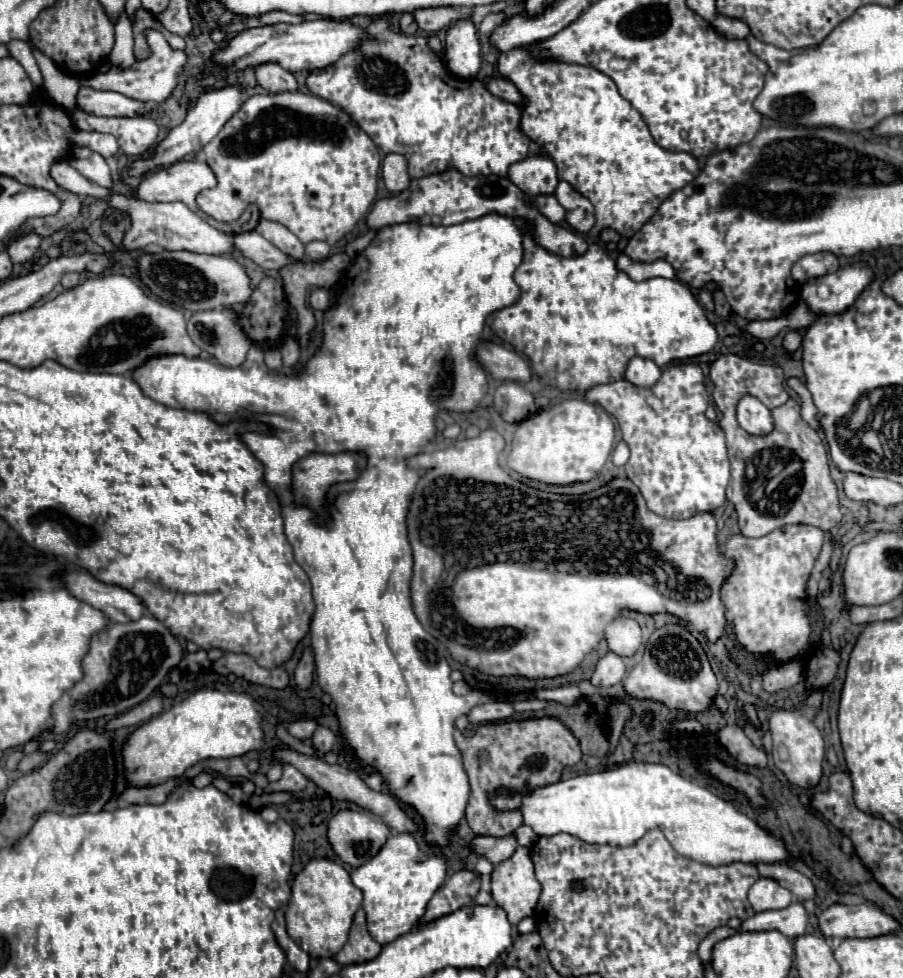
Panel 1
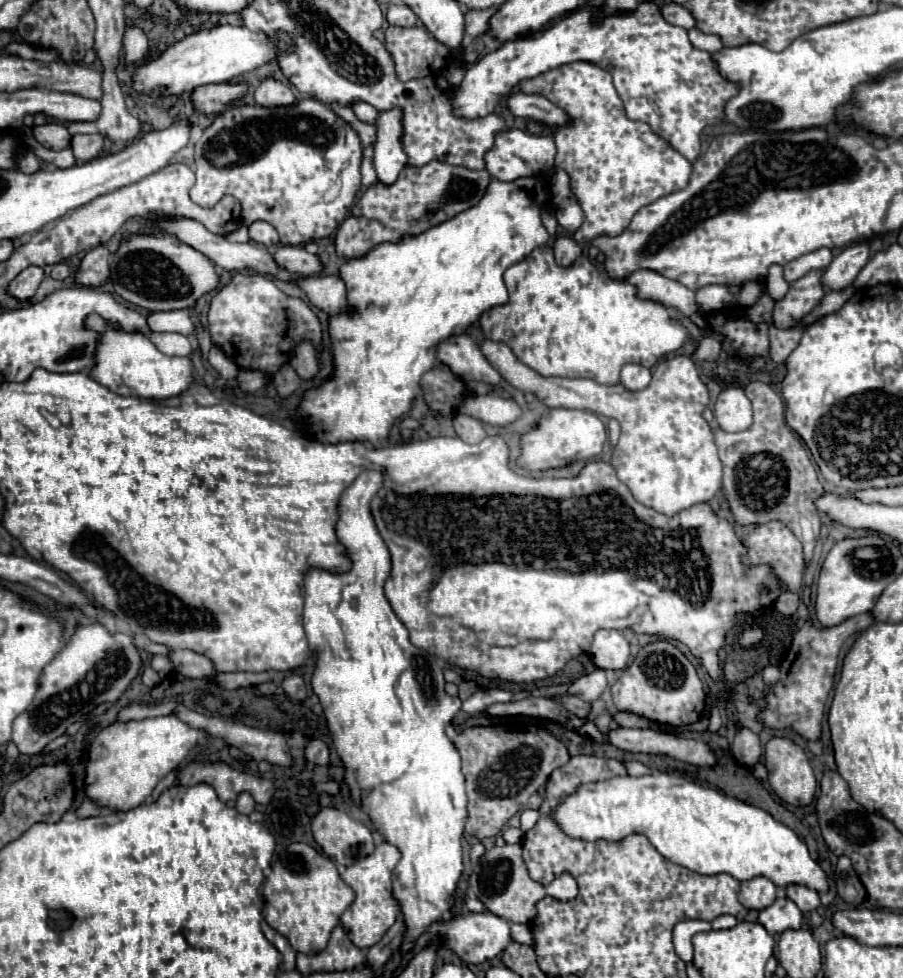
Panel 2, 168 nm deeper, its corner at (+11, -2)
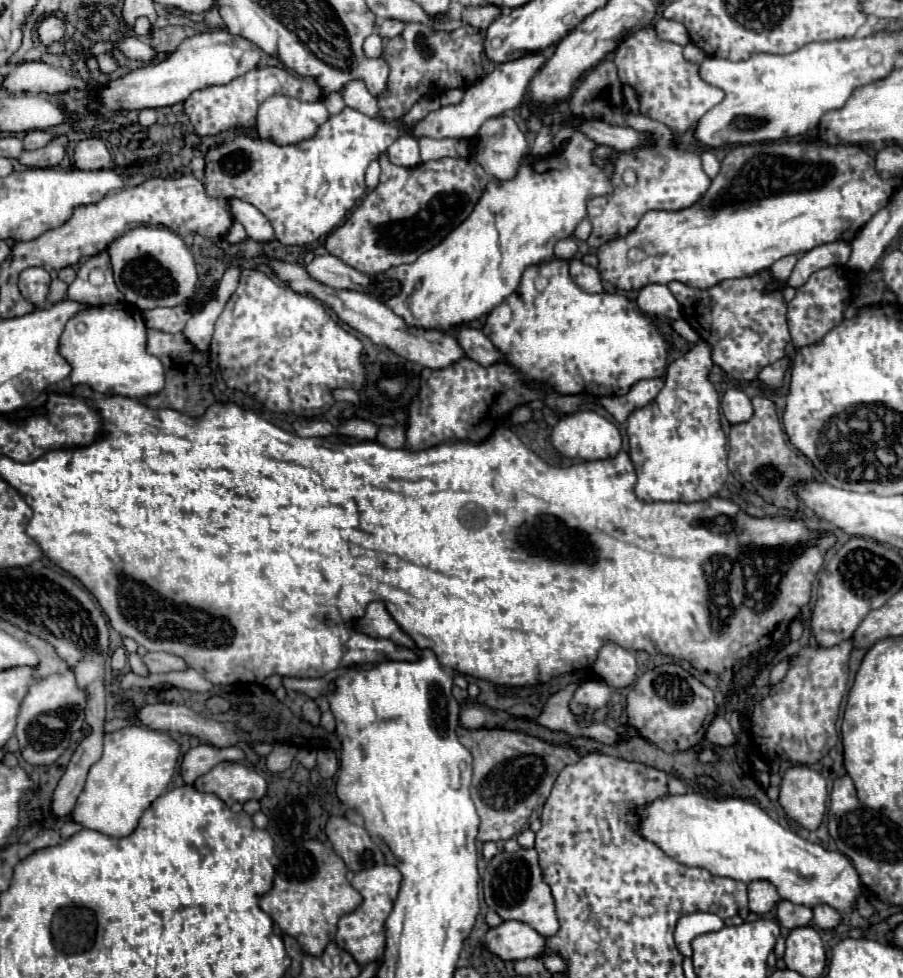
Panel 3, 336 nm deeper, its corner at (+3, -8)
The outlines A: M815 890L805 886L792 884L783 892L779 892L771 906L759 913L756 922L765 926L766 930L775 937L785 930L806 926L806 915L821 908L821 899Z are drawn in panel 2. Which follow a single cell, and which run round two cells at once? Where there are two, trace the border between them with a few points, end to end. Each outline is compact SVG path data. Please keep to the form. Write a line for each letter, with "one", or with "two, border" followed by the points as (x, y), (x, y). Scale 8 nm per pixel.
A: two, border (782, 892), (794, 903), (804, 914)

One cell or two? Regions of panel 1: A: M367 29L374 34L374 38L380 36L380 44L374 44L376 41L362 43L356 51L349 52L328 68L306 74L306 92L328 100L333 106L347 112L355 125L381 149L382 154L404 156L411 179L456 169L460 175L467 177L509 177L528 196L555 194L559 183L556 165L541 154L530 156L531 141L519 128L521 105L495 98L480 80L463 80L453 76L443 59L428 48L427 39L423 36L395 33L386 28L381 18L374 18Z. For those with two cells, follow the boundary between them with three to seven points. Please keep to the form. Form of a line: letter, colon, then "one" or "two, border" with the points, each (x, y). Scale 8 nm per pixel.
A: two, border (531, 156), (514, 163), (507, 170), (509, 176)

